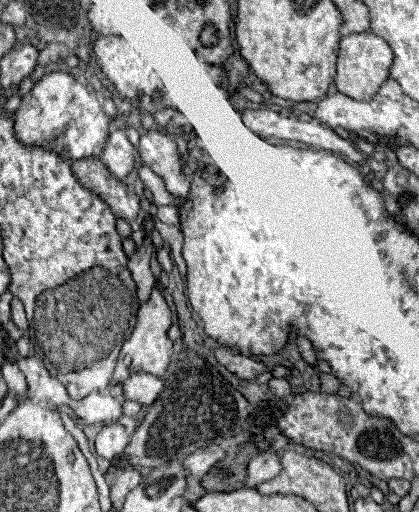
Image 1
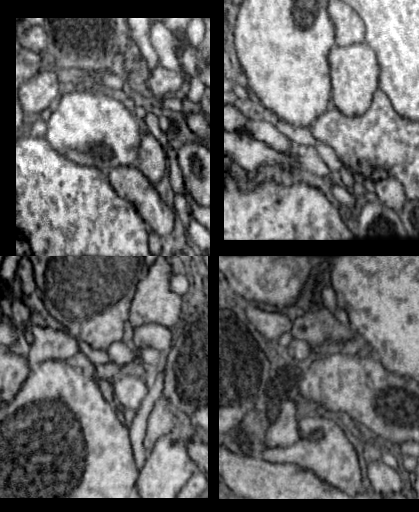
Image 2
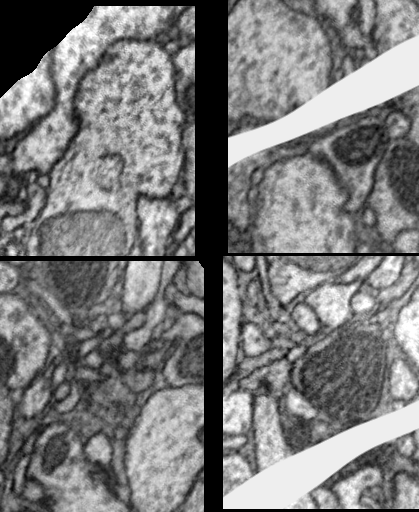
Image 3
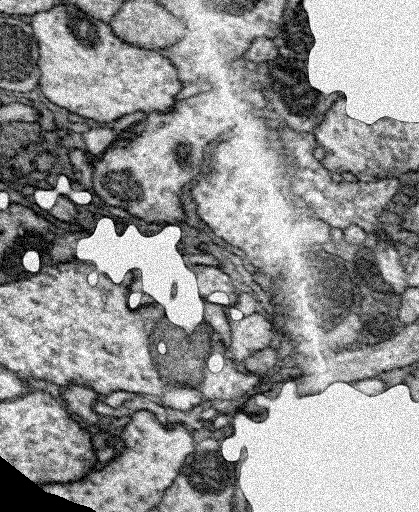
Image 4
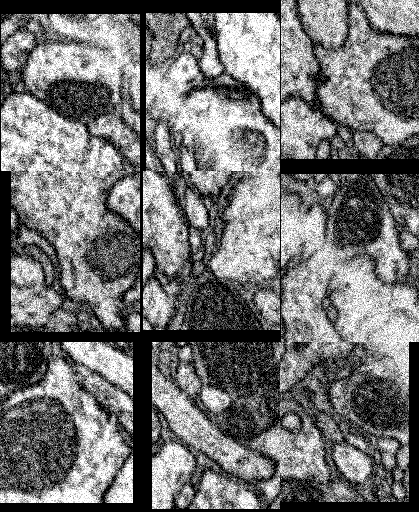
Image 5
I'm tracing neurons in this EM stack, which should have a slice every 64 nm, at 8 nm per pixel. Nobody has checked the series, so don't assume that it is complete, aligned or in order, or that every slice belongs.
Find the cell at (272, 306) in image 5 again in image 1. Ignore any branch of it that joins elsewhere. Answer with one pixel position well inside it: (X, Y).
(244, 368)

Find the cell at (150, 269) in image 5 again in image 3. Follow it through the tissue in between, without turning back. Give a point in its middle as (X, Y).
(371, 261)

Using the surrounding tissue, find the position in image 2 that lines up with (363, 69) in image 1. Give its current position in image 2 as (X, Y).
(358, 86)

